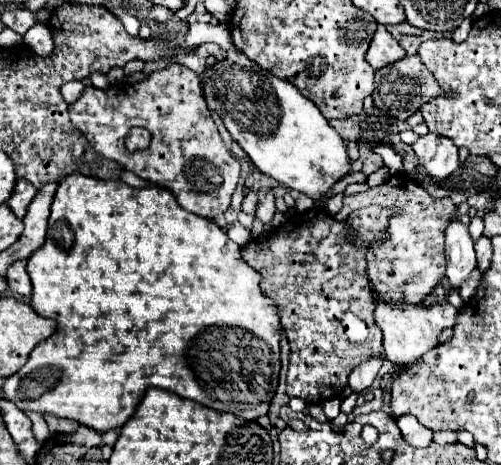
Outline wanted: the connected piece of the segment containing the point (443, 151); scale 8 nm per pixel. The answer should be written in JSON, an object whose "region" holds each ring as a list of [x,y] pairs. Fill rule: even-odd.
{"region":[[[430,132],[426,136],[420,136],[412,148],[426,174],[434,180],[448,180],[460,166],[458,148],[454,142],[448,142],[448,138],[436,138],[436,134]]]}

